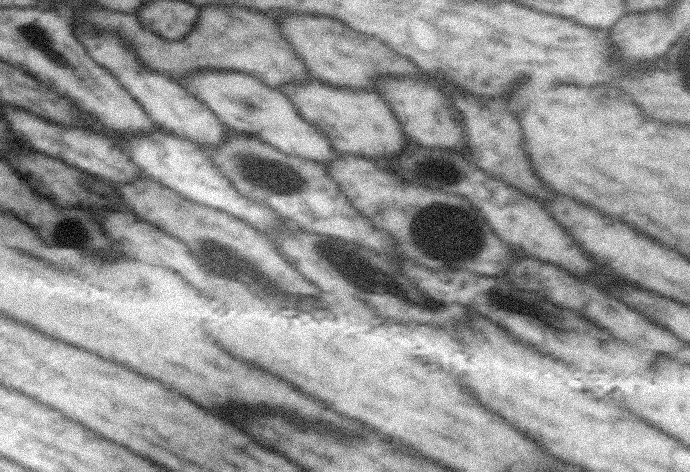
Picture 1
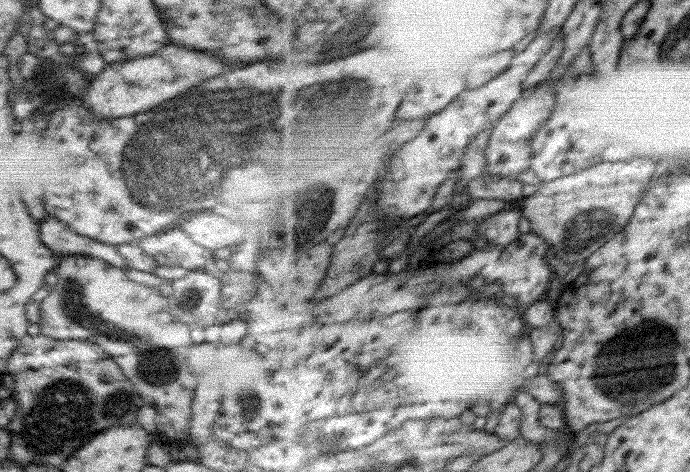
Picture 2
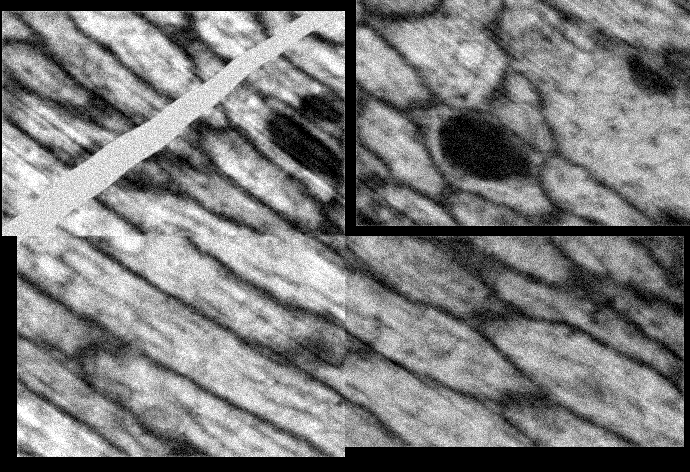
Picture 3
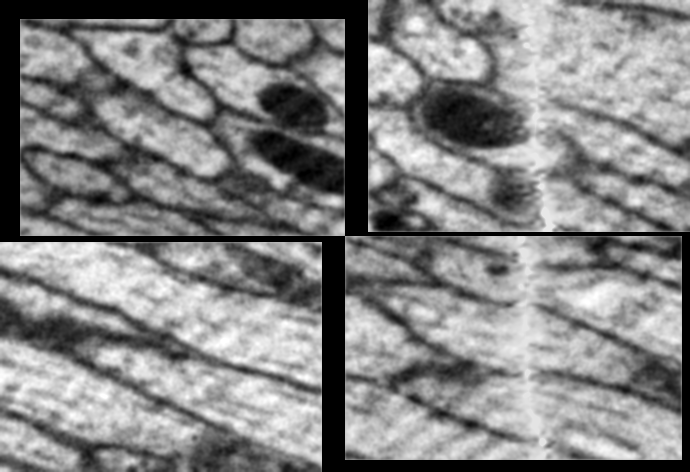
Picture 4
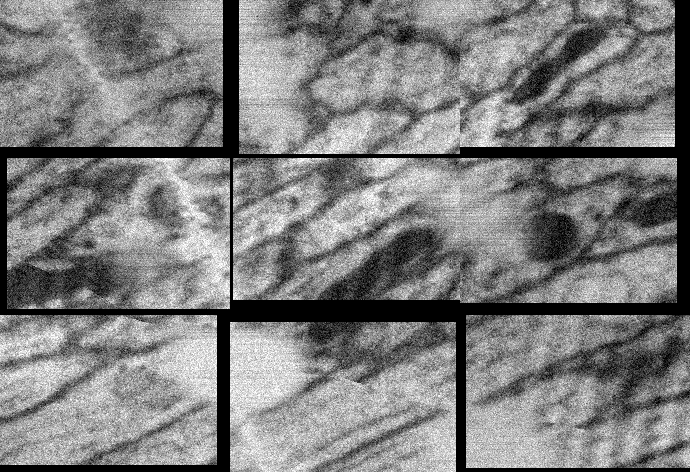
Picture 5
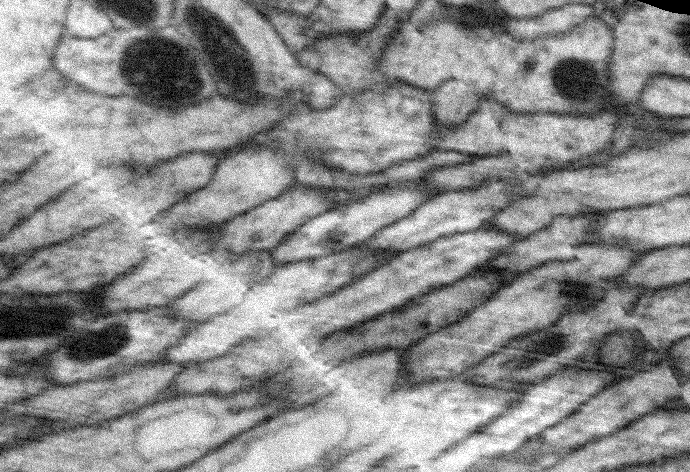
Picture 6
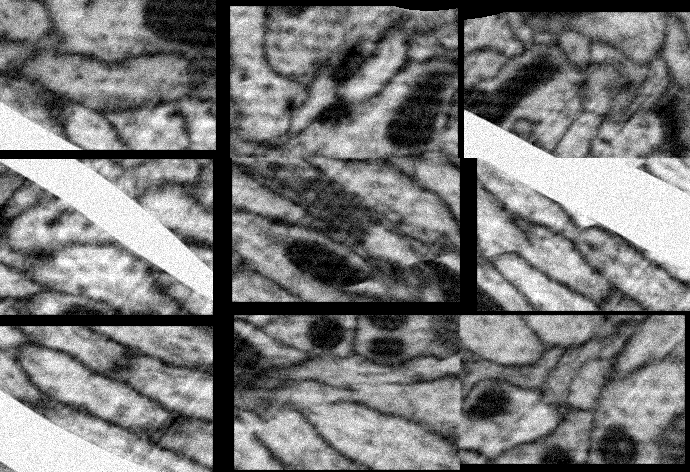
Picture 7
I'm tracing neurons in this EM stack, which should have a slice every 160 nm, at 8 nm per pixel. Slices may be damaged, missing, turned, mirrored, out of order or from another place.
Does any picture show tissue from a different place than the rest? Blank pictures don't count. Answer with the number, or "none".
2

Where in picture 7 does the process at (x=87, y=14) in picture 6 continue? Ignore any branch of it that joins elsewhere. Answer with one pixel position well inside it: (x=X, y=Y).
(x=584, y=393)

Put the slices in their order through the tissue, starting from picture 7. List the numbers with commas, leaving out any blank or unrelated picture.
7, 6, 5, 1, 4, 3

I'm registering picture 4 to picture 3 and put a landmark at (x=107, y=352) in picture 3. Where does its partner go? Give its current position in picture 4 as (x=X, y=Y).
(x=59, y=393)

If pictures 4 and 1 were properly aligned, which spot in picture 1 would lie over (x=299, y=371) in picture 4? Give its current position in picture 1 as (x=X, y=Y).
(x=317, y=392)

